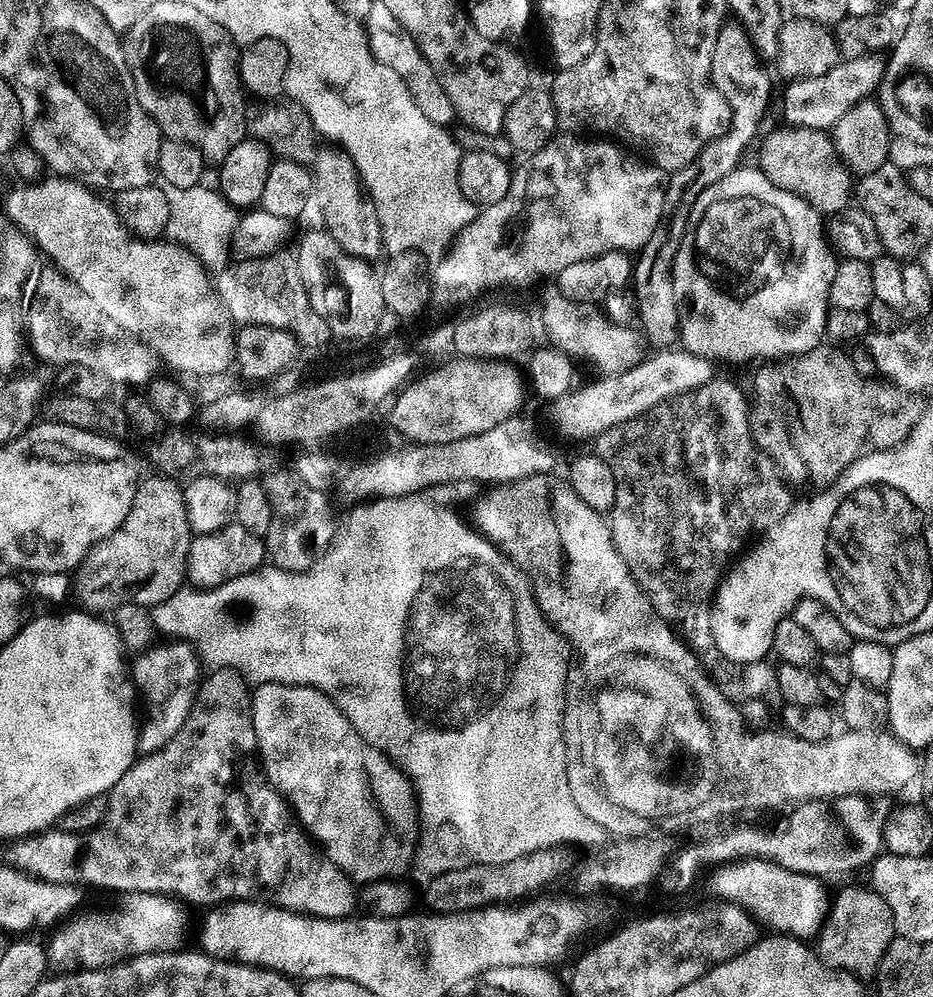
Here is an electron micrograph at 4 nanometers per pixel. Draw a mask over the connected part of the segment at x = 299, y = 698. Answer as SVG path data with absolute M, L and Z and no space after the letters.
M258 684L250 692L250 715L252 729L254 730L255 751L258 753L258 764L262 775L281 796L284 797L289 809L294 813L295 819L302 825L305 833L322 849L325 856L338 870L342 870L357 885L363 886L373 880L393 877L400 874L407 864L413 863L418 843L418 809L416 797L412 790L412 782L392 763L388 757L383 756L377 748L371 748L361 736L350 726L350 722L334 706L334 702L326 694L316 688L307 688L301 684Z

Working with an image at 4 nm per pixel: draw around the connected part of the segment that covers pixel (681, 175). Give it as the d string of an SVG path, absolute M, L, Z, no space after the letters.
M732 18L721 26L714 42L714 58L710 58L710 74L718 94L722 94L722 98L726 98L732 108L732 125L726 135L707 144L698 154L698 158L694 158L694 162L682 166L682 170L667 177L662 218L658 218L654 234L650 234L634 260L631 283L636 295L638 328L643 339L653 344L653 349L671 349L680 338L681 297L674 294L672 267L688 229L690 210L694 202L698 202L698 194L702 194L702 190L714 186L714 182L730 174L741 163L740 155L755 138L756 131L764 120L764 111L767 110L768 99L772 96L772 80L768 77L763 62L765 63L761 53L757 52L749 32L740 20Z

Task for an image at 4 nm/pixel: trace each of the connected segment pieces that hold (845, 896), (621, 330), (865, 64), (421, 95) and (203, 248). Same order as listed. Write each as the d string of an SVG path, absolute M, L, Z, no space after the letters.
M871 887L846 888L831 903L828 915L820 926L818 955L823 964L841 974L855 978L875 977L878 962L886 954L886 946L896 937L890 906Z
M553 291L552 297L544 304L544 309L541 310L540 316L538 312L538 320L542 325L542 332L549 336L551 347L559 349L565 356L577 360L576 358L592 364L599 371L611 374L621 369L630 369L634 365L640 363L644 357L644 350L641 350L642 345L641 335L631 327L624 327L613 322L603 312L599 305L590 303L571 302L565 295L560 292Z
M865 54L862 58L840 60L818 78L791 81L784 92L785 121L795 128L831 130L850 106L869 99L879 89L885 63L883 55Z
M379 2L373 3L362 28L368 33L368 51L371 59L376 64L390 66L394 74L398 74L408 83L408 88L412 91L411 103L418 106L420 116L432 126L451 125L451 120L454 120L452 103L442 90L442 82L438 82L430 62L426 62L426 58L418 50L416 39L398 22L398 18L394 18L394 14L390 14L389 8Z
M159 179L157 187L166 196L167 230L165 237L171 242L182 245L188 252L195 254L201 264L209 270L227 267L231 255L231 242L240 214L233 204L215 189L204 188L199 184L194 187L178 187Z

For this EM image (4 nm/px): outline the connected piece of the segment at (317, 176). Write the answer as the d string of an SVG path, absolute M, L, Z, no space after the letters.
M339 146L321 147L312 160L312 195L314 204L320 207L320 216L324 219L323 231L329 232L351 256L361 256L363 260L376 262L381 259L382 241L378 210L374 208L372 197L369 196L364 183L360 181L354 162Z

